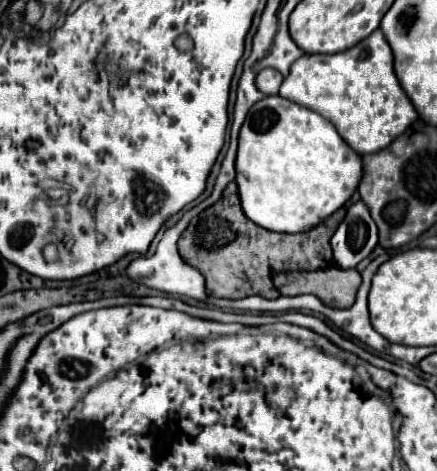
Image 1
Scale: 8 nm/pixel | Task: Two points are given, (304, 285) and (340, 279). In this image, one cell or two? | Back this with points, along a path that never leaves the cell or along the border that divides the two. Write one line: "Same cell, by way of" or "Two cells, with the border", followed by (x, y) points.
Same cell, by way of (322, 282)

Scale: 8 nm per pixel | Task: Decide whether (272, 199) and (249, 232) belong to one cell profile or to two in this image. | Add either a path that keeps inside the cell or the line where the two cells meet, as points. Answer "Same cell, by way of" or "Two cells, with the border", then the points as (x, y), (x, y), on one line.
Two cells, with the border (235, 182), (238, 187), (240, 204), (244, 214), (254, 224), (272, 232), (295, 234), (311, 230), (320, 222), (323, 222), (330, 214), (344, 207)

